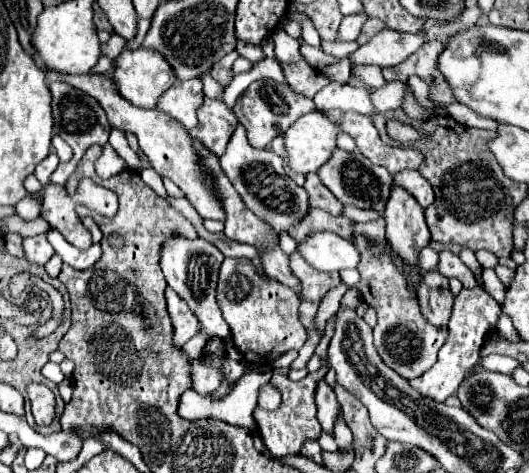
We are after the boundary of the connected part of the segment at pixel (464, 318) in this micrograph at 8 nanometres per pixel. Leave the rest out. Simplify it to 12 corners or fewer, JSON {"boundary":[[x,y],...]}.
{"boundary":[[481,286],[455,298],[449,338],[409,384],[445,402],[497,330],[499,302]]}

